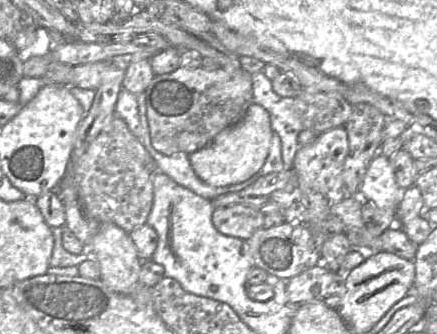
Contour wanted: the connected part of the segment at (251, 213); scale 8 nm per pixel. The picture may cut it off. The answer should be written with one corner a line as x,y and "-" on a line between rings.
243,204
215,207
212,213
212,223
221,234
242,240
262,227
264,219
262,212

